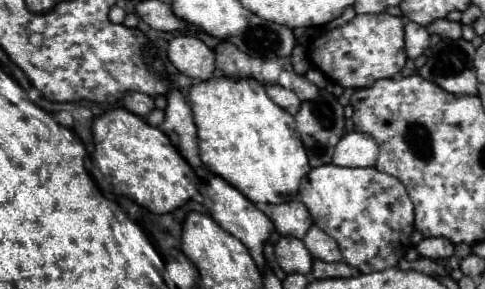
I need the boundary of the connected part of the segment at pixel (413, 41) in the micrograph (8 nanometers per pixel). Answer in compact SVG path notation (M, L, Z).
M406 22L404 27L404 49L408 58L418 58L424 54L424 50L430 44L430 34L424 26L418 26L416 22Z

